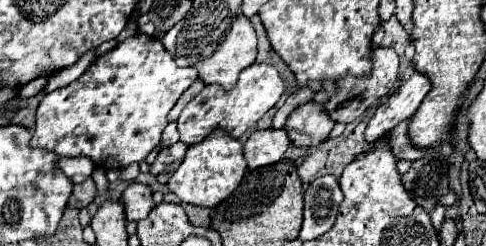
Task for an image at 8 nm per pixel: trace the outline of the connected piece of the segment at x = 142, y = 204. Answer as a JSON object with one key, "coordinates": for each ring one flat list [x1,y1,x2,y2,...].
{"coordinates":[[131,183,123,195,121,195,121,203,125,207,125,219,127,221,141,221,149,215,149,211,153,209,153,199,151,199,151,189,143,183]]}

